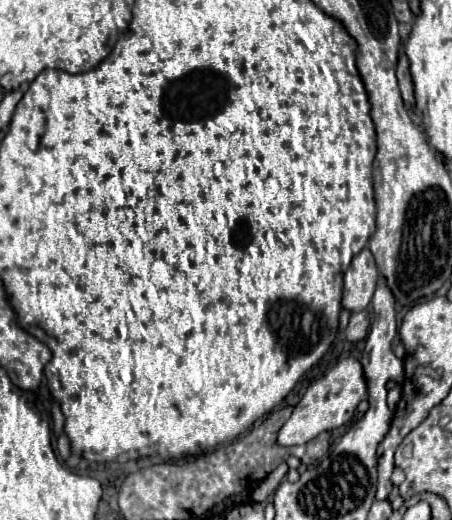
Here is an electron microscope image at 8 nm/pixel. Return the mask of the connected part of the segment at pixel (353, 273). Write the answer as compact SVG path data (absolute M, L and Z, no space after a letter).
M368 248L352 258L350 268L344 274L342 306L350 312L362 312L372 302L378 284L378 270Z

